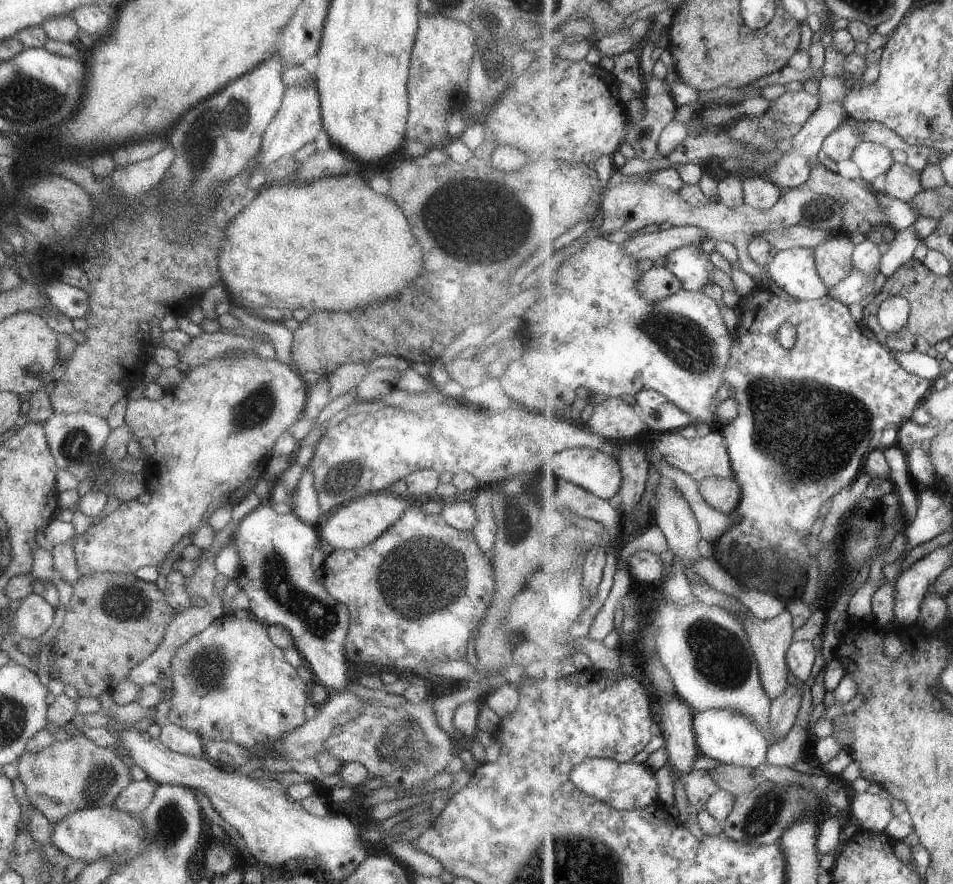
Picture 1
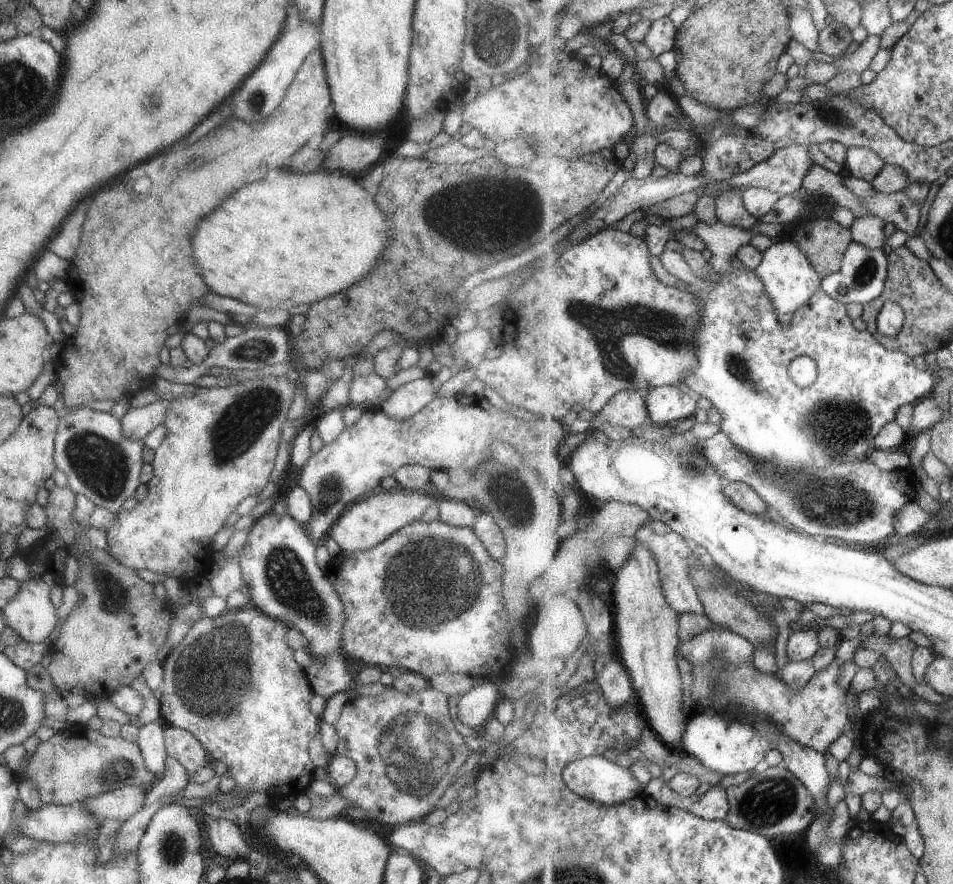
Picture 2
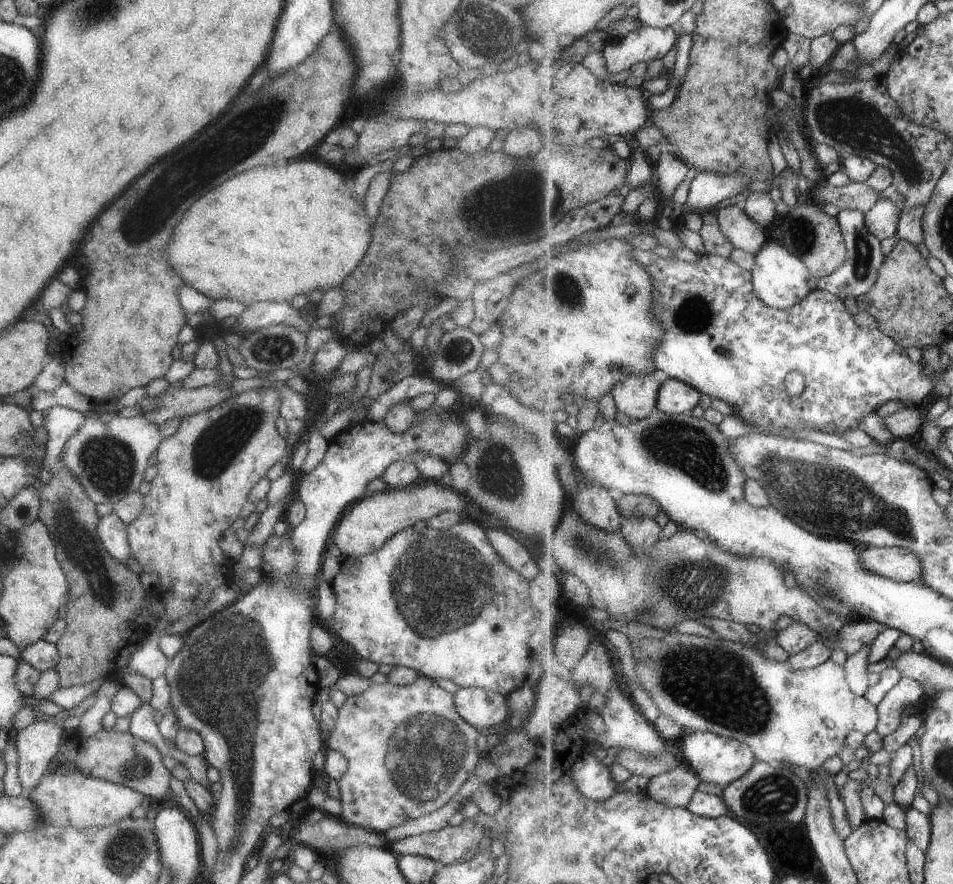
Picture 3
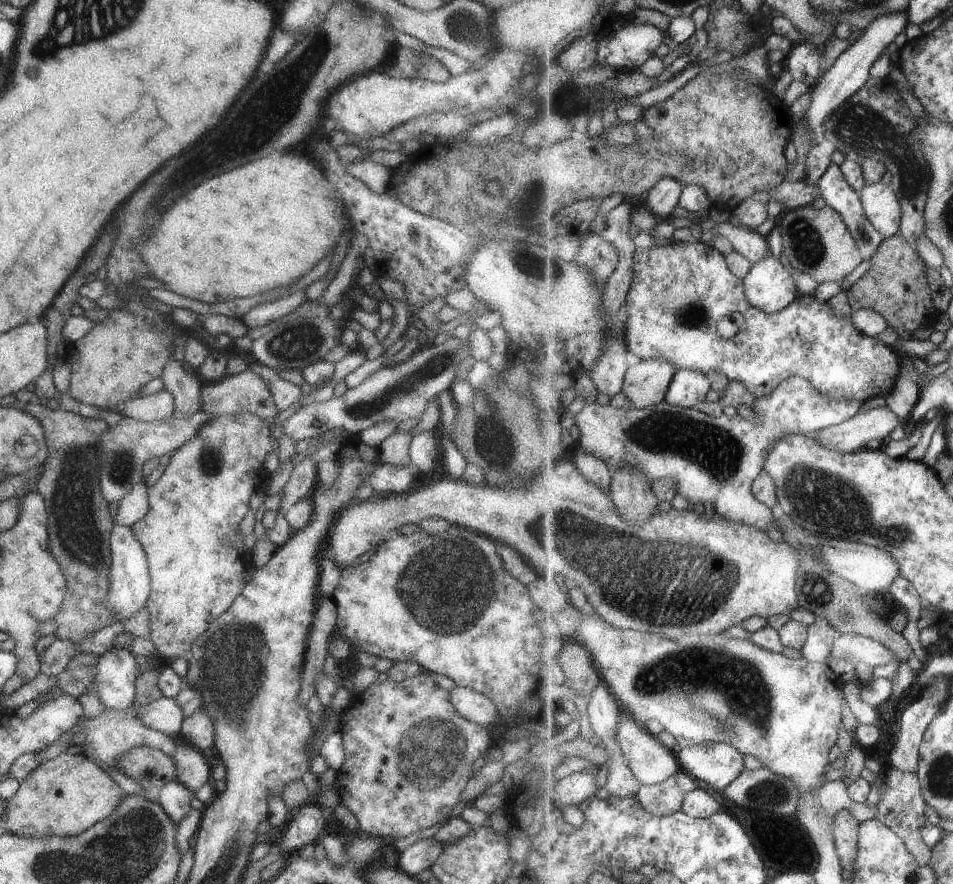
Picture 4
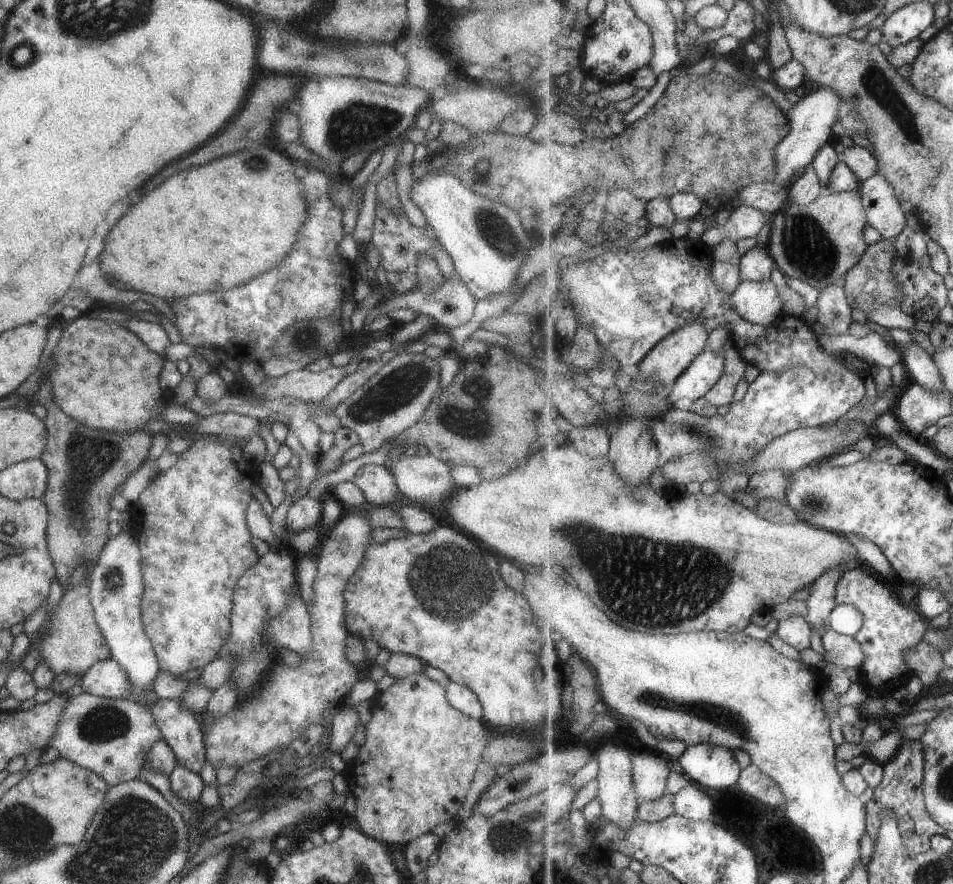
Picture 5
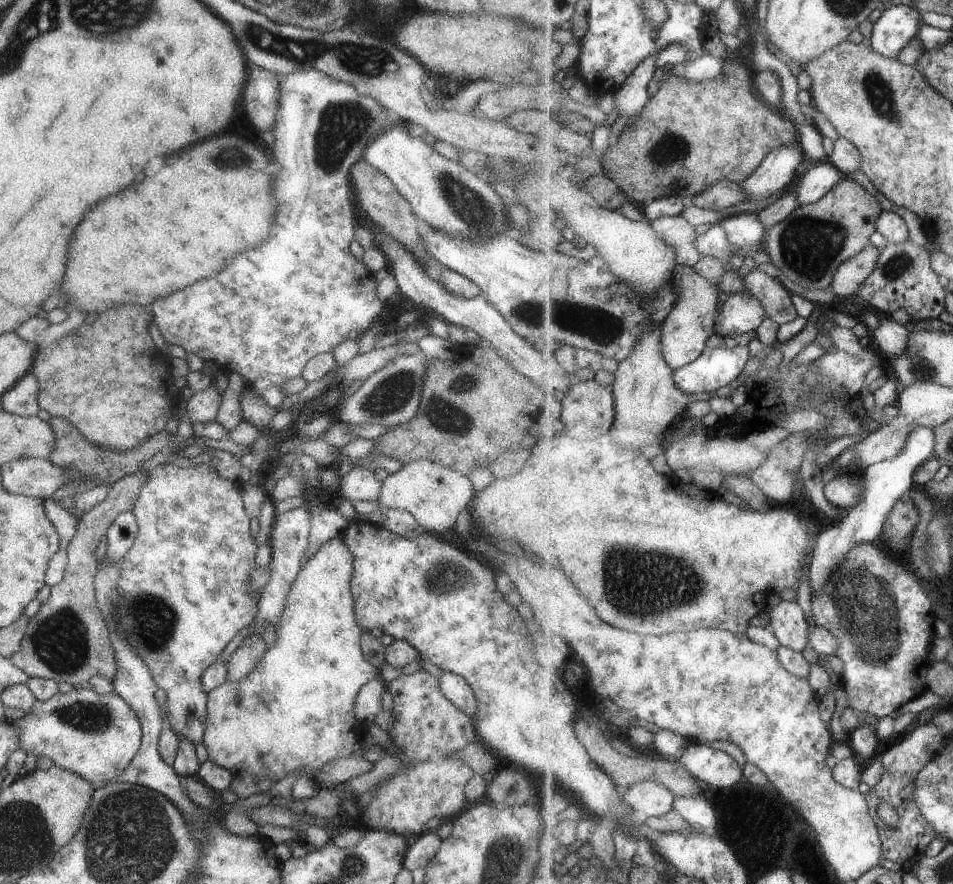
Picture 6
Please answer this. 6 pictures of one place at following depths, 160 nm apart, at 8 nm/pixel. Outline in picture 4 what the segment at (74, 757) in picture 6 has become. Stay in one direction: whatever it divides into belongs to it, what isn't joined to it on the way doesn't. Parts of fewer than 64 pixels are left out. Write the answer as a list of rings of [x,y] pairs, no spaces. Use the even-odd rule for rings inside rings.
[[[133,706],[127,707],[125,710],[104,708],[99,716],[91,718],[81,716],[69,731],[75,732],[73,742],[81,750],[84,750],[82,754],[85,754],[85,756],[90,754],[93,758],[107,764],[107,766],[117,769],[116,760],[118,756],[138,746],[143,745],[159,749],[170,757],[176,747],[175,738],[167,737],[159,731],[144,727],[136,718]]]

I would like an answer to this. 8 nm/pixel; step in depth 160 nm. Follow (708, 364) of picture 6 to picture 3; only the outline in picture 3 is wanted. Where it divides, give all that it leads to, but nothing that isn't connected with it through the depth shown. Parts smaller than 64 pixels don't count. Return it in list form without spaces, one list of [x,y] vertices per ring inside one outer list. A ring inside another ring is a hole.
[[[669,377],[661,386],[656,409],[665,414],[692,412],[693,408],[699,404],[701,396],[703,392],[699,388],[693,388],[692,385]]]

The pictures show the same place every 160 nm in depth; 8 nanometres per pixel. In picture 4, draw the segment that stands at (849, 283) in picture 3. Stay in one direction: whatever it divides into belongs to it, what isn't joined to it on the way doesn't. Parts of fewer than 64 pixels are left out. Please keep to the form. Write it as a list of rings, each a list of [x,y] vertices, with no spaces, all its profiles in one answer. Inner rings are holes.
[[[835,163],[818,180],[818,185],[827,204],[841,213],[864,260],[871,259],[886,236],[873,226],[866,215],[861,194],[849,184],[841,167]]]

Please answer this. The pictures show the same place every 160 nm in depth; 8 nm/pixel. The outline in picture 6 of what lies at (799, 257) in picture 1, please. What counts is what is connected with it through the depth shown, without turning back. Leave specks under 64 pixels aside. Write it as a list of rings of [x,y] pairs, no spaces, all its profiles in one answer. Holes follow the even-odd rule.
[[[746,289],[741,294],[725,297],[715,320],[716,334],[724,338],[755,333],[765,318],[768,318],[765,306]]]

